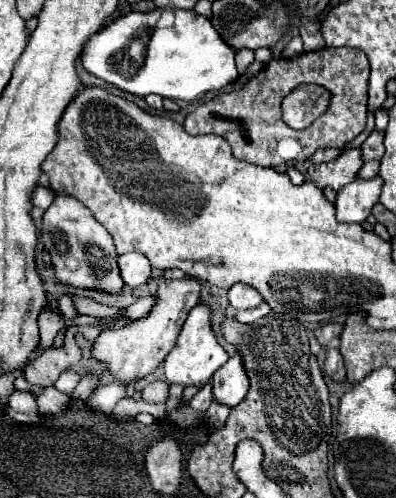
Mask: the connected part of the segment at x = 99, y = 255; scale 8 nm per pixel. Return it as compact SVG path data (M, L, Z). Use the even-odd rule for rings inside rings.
M56 194L42 220L42 242L52 258L54 274L58 280L72 286L106 292L120 292L124 286L118 270L118 254L110 234L94 220L92 212L80 200L74 200L74 196Z

